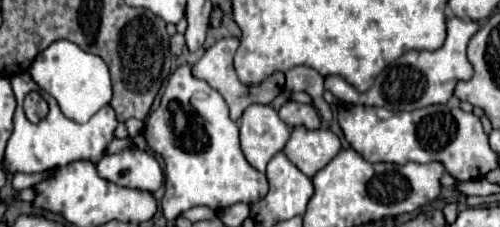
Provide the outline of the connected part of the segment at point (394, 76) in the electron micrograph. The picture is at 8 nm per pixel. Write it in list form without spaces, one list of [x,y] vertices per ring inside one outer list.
[[[448,18],[446,20],[448,34],[442,48],[426,52],[426,50],[410,50],[402,54],[394,64],[390,64],[374,82],[374,86],[368,92],[360,92],[348,84],[340,76],[328,76],[326,88],[342,102],[346,104],[366,104],[366,106],[384,106],[388,110],[418,110],[430,104],[446,104],[448,98],[454,92],[454,86],[458,80],[472,78],[474,70],[467,59],[468,38],[476,34],[480,28],[474,20],[462,20],[462,18]]]

